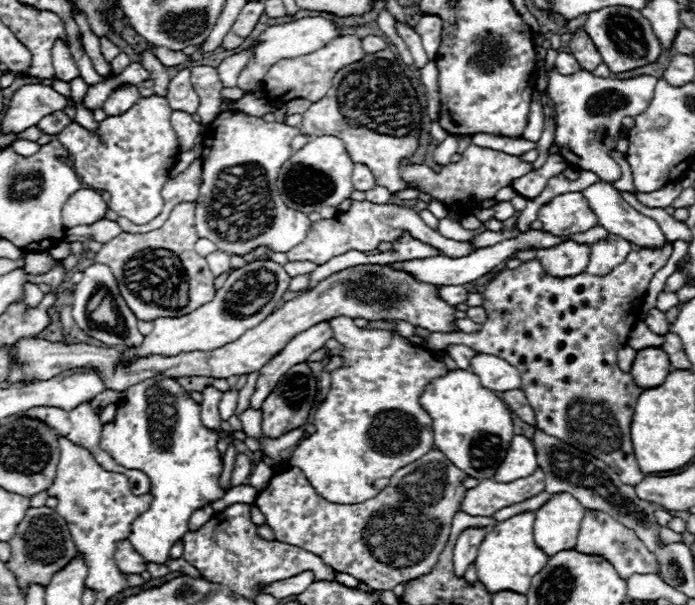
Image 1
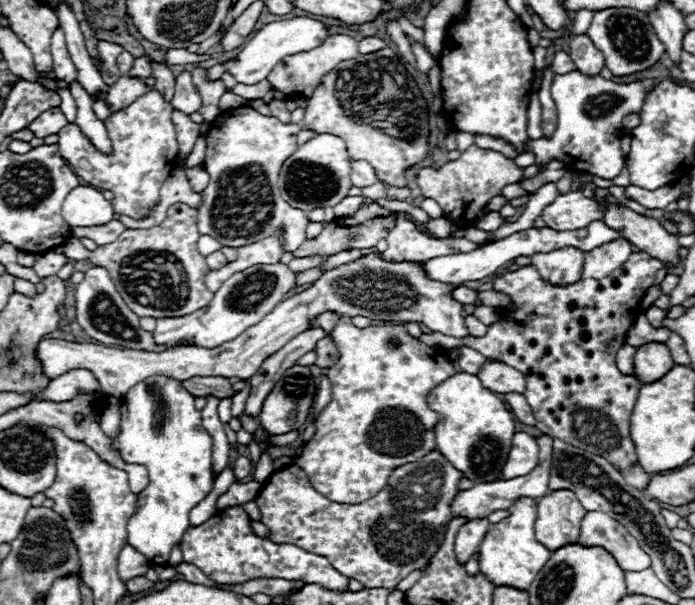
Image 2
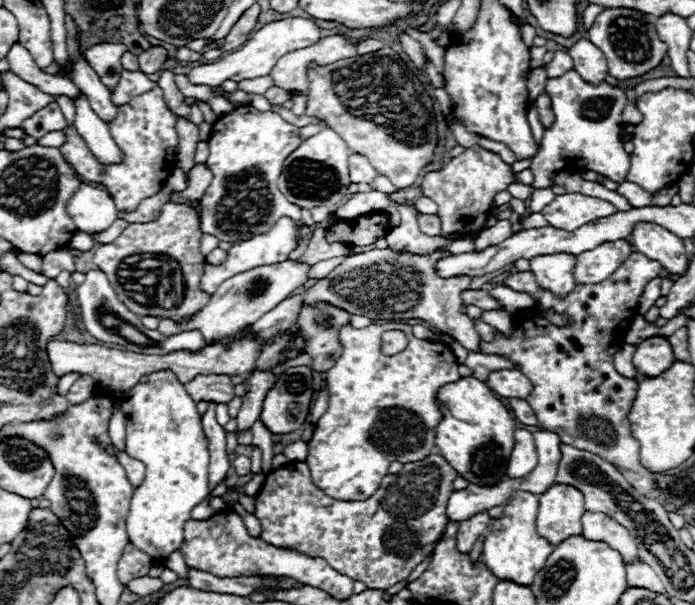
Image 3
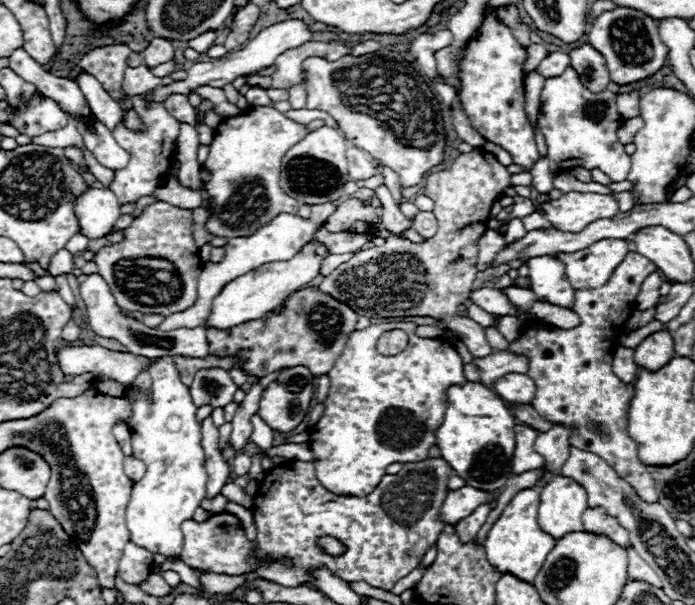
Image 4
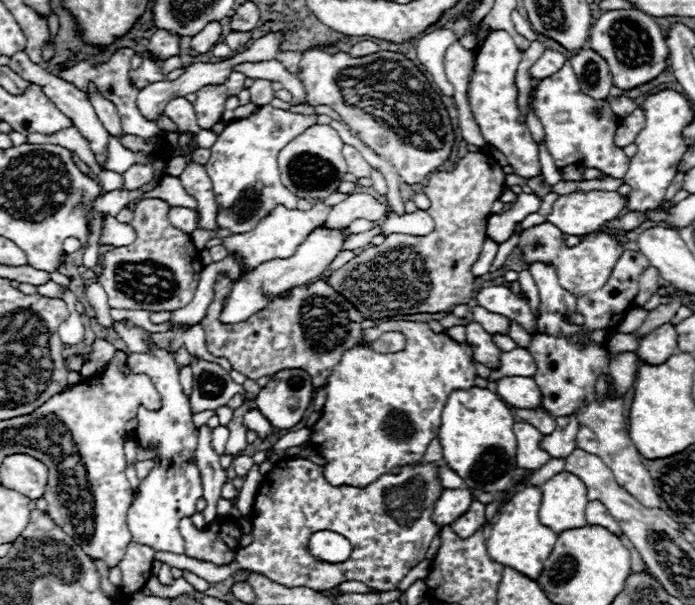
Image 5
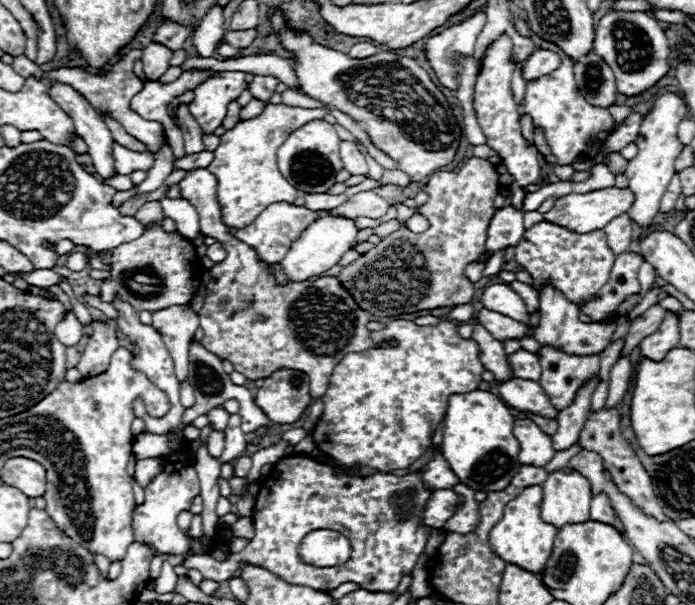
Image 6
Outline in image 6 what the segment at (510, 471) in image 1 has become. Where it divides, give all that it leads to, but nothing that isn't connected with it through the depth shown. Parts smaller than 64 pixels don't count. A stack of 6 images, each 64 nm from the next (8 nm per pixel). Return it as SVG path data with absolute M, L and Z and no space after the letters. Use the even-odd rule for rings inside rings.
M518 418L514 422L514 434L516 434L518 442L520 442L520 462L522 464L532 462L532 466L546 466L554 458L556 450L552 448L552 438L548 434L544 434L530 418Z

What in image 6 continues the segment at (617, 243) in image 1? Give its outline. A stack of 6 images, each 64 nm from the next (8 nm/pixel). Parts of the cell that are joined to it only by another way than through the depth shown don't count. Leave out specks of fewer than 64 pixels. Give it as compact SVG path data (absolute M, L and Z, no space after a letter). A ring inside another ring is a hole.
M540 222L528 228L514 250L516 262L526 272L530 272L534 288L542 290L544 284L552 282L552 286L574 304L580 304L598 294L598 290L608 282L612 264L616 260L616 256L608 248L604 230L578 234L552 222Z

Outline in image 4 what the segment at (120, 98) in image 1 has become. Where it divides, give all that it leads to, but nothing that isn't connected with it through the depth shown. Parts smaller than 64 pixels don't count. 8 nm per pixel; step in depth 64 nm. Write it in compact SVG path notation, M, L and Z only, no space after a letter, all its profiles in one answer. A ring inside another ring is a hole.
M144 64L138 66L138 68L128 68L124 74L126 74L126 76L124 76L124 86L122 86L122 90L124 90L126 96L144 94L144 92L148 92L152 86L156 86L156 84L162 82L162 78L154 76L152 70L150 70L148 66L144 66Z

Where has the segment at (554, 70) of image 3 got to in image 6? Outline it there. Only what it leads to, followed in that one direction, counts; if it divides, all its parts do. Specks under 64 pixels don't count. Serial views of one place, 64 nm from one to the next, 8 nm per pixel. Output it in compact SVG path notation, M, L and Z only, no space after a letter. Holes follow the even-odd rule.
M536 50L522 66L522 78L524 80L534 80L540 78L560 66L560 56L550 52L550 50Z

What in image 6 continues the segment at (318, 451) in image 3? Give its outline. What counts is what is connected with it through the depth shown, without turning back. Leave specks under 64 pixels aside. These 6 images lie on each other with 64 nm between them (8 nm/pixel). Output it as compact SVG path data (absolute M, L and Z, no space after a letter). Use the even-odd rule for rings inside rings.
M392 320L390 324L386 324L384 330L372 332L370 338L372 338L376 344L382 342L382 340L386 340L386 342L388 342L388 340L396 340L396 346L386 346L386 348L378 346L378 348L368 348L368 350L364 350L364 352L352 352L352 354L348 354L348 358L344 358L344 360L334 368L334 372L332 372L332 376L330 376L330 384L328 384L326 396L322 398L322 400L324 400L324 414L320 416L320 420L318 420L318 424L316 424L314 432L312 432L312 438L314 438L314 442L316 442L316 448L322 450L324 454L328 454L328 456L330 456L332 460L336 460L338 464L346 464L346 466L350 466L350 464L362 464L362 466L366 466L362 472L356 472L356 474L360 474L360 476L368 476L368 474L374 474L374 472L404 470L404 468L412 466L418 458L422 458L422 454L432 446L434 430L436 430L438 422L444 418L444 414L446 414L450 396L452 396L452 394L464 394L464 392L476 390L478 384L482 382L480 376L482 376L482 372L486 370L484 364L480 362L480 348L478 348L478 344L476 344L474 340L464 340L464 338L460 338L460 334L458 334L458 324L454 324L454 322L450 322L450 320L440 322L440 324L436 324L436 326L424 326L424 328L416 326L416 324L410 322L410 320Z

